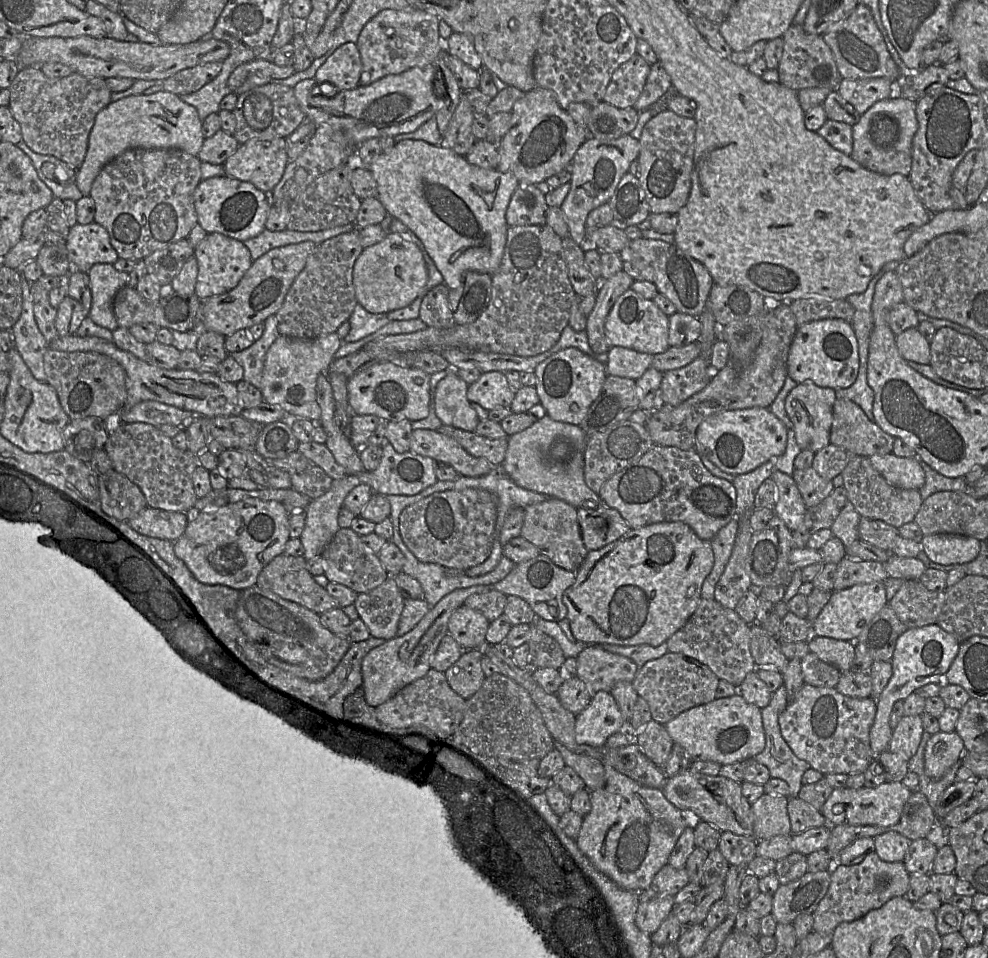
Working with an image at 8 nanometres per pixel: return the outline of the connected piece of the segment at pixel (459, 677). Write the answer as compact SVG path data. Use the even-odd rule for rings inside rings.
M483 649L464 651L445 671L450 687L464 699L474 695L485 681L486 676L481 668L483 656Z

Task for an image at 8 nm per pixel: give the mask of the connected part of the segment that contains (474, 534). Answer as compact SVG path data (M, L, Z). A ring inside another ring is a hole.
M483 489L433 493L405 508L399 518L401 538L421 562L466 571L489 557L497 519L497 497Z

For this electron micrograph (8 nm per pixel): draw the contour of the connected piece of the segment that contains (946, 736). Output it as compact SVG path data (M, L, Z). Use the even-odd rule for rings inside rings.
M957 732L931 735L924 750L924 772L931 780L940 779L965 752L964 742Z

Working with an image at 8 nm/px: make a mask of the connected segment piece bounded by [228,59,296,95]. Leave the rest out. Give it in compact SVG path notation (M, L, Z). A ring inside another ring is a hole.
M256 59L236 67L228 78L228 87L239 95L254 87L287 78L295 72L293 66L278 66L271 59Z

